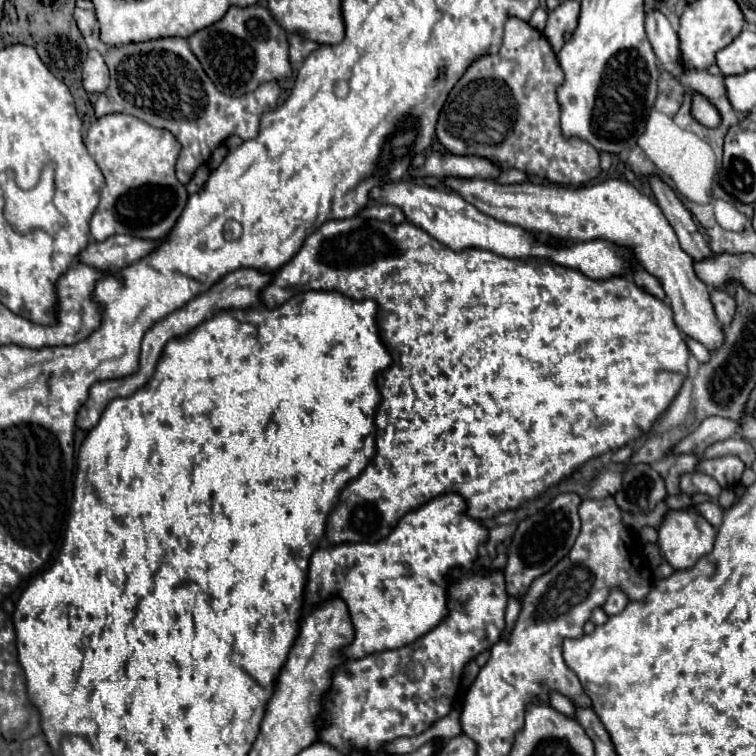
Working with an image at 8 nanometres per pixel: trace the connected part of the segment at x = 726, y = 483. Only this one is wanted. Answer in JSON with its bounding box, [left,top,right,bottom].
[697,455,745,487]

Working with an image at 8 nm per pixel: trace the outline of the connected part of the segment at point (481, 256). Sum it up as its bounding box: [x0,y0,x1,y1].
[263,217,689,545]

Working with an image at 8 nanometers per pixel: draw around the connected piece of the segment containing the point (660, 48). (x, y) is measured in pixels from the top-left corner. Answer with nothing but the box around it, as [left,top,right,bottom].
[645,9,685,77]

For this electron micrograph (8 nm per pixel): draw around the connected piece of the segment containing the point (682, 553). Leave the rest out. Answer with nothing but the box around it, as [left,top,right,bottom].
[659,509,715,569]

